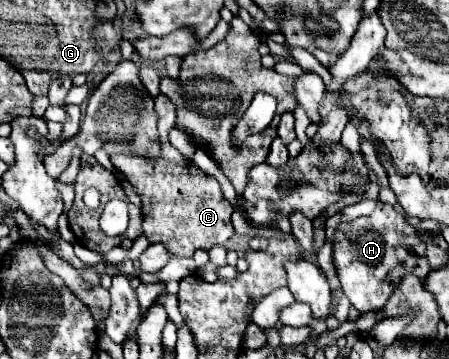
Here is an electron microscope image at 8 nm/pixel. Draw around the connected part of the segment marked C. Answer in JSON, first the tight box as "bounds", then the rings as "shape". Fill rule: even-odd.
{"bounds":[114,96,234,256],"shape":[[[156,96],[158,112],[158,132],[162,142],[162,154],[156,164],[146,162],[134,154],[114,154],[114,166],[126,176],[126,180],[136,188],[142,198],[142,218],[144,234],[150,244],[164,244],[172,256],[192,256],[196,250],[210,250],[214,244],[224,244],[232,234],[234,226],[230,216],[234,212],[232,204],[222,196],[220,184],[206,172],[186,160],[168,138],[170,128],[176,124],[176,108],[168,96]]]}

